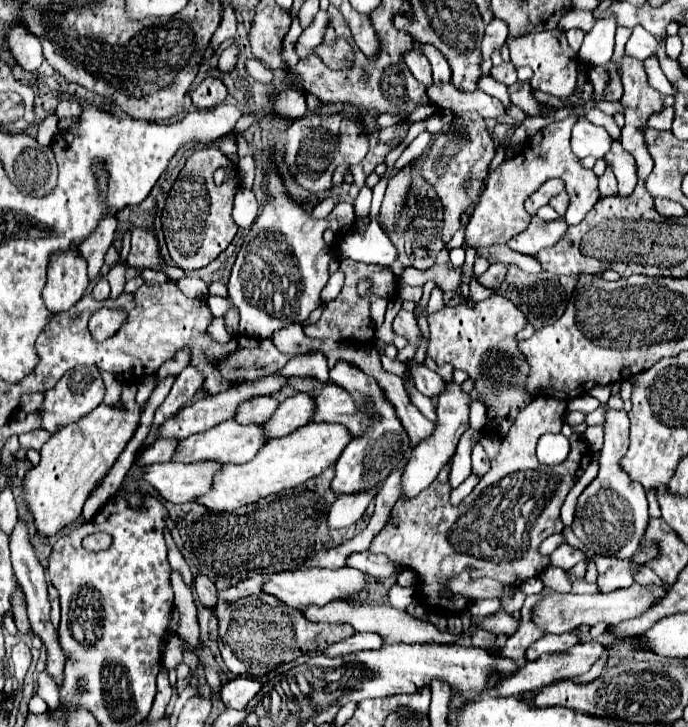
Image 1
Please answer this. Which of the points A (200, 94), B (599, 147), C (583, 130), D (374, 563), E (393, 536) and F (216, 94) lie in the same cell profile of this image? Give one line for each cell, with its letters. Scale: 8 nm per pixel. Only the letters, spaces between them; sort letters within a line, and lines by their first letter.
A F
B C
D
E

